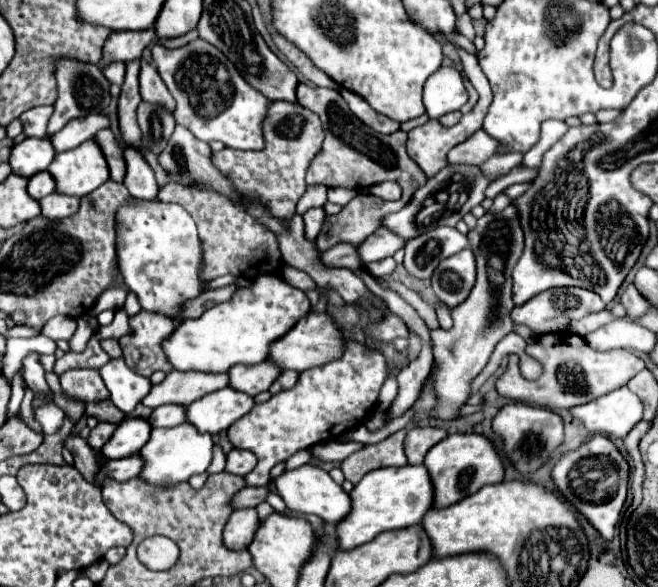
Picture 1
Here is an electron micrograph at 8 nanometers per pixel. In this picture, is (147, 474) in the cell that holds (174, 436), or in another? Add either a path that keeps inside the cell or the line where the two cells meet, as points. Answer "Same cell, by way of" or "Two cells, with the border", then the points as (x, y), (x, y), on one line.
Same cell, by way of (170, 459)

